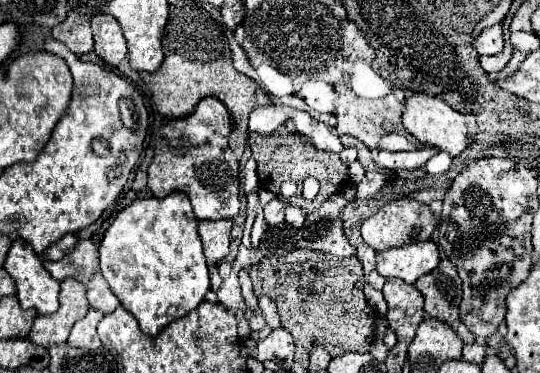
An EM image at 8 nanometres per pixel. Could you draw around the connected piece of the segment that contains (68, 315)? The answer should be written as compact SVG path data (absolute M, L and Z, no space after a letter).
M75 279L61 281L61 295L59 295L59 309L53 315L37 315L31 327L29 339L35 345L49 349L51 345L65 343L69 337L71 327L85 317L89 303L87 303L87 287Z

